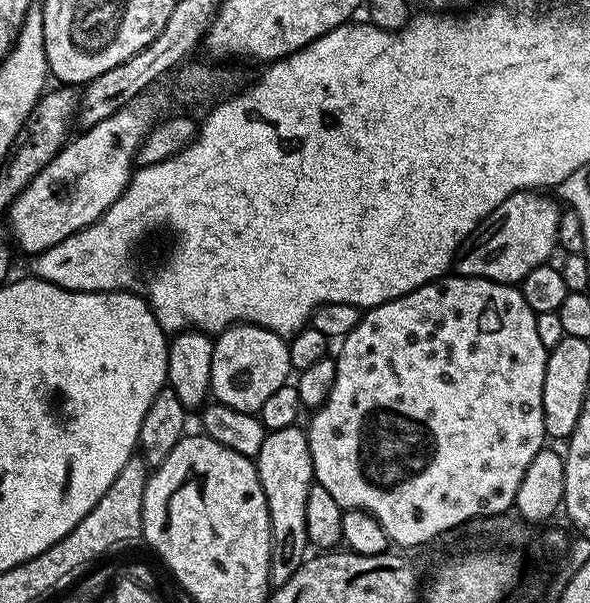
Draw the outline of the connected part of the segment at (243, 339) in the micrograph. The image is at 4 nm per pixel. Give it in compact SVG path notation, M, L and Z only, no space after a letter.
M233 323L215 336L210 365L210 395L215 402L256 415L277 389L286 386L292 374L288 343L283 335L253 323Z

